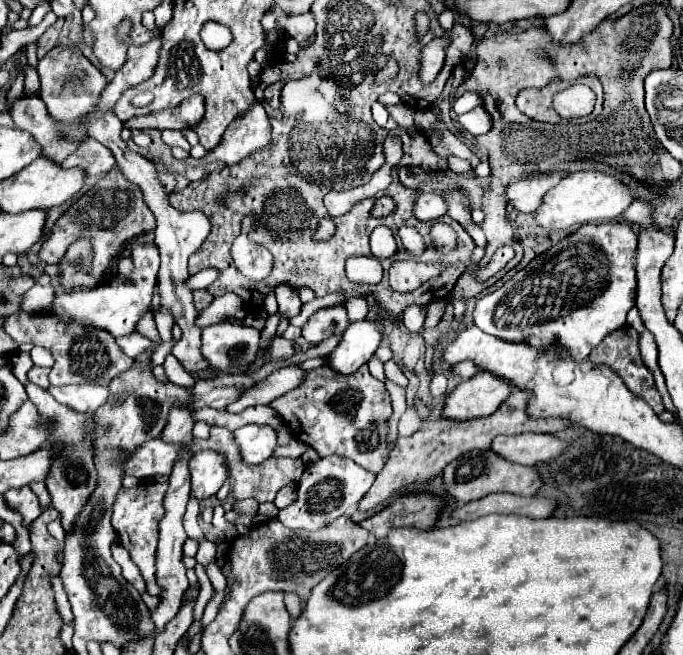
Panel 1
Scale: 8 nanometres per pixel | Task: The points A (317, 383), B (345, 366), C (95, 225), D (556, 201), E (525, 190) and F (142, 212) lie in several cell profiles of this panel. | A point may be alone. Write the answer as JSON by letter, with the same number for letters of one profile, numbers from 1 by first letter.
{"A":1,"B":2,"C":3,"D":4,"E":5,"F":3}

